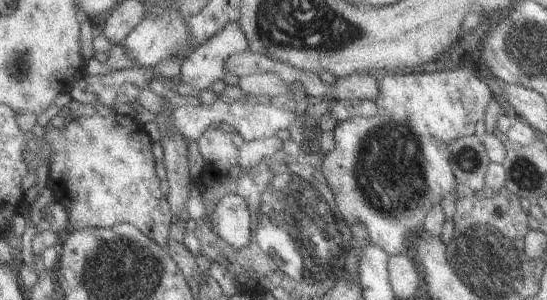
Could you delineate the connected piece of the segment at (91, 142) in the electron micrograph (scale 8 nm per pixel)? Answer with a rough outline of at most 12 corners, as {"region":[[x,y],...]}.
{"region":[[117,112],[46,126],[71,230],[129,223],[165,246],[152,139]]}

